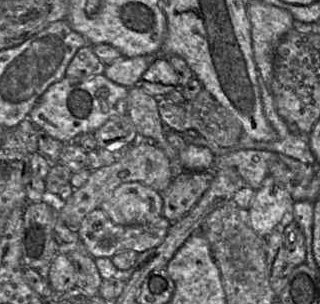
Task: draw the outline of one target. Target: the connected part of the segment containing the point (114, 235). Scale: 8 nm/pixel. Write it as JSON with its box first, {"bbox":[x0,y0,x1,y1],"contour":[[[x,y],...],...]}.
{"bbox":[77,208,172,259],"contour":[[[97,208],[89,212],[82,219],[77,228],[77,233],[94,259],[102,257],[111,259],[115,254],[123,250],[134,250],[140,254],[148,249],[156,249],[165,240],[171,224],[172,223],[162,215],[156,220],[143,225],[117,225],[113,223],[100,208]]]}

